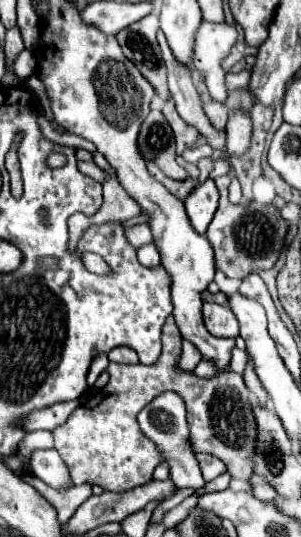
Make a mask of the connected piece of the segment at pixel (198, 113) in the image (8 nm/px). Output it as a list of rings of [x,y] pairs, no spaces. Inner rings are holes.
[[[158,31],[158,43],[160,43],[160,49],[162,49],[162,57],[166,61],[166,67],[168,67],[168,87],[172,91],[172,97],[174,97],[174,103],[176,103],[176,109],[178,109],[180,117],[186,123],[194,125],[202,135],[206,135],[208,141],[210,141],[210,145],[214,149],[222,151],[222,157],[230,159],[230,155],[226,151],[226,133],[224,131],[216,131],[210,125],[210,121],[204,115],[204,111],[202,111],[200,95],[194,89],[194,85],[192,85],[192,75],[190,75],[192,69],[188,65],[180,63],[172,55],[172,51],[170,51],[170,47],[168,47],[166,37],[164,37],[162,31]]]

